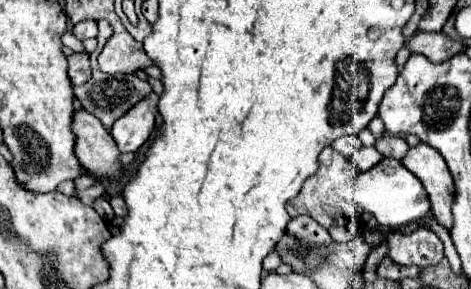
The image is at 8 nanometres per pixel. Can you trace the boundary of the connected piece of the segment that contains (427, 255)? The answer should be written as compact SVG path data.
M418 228L410 234L402 234L396 230L386 232L388 256L396 264L414 264L414 266L432 266L444 258L442 240L430 228Z

